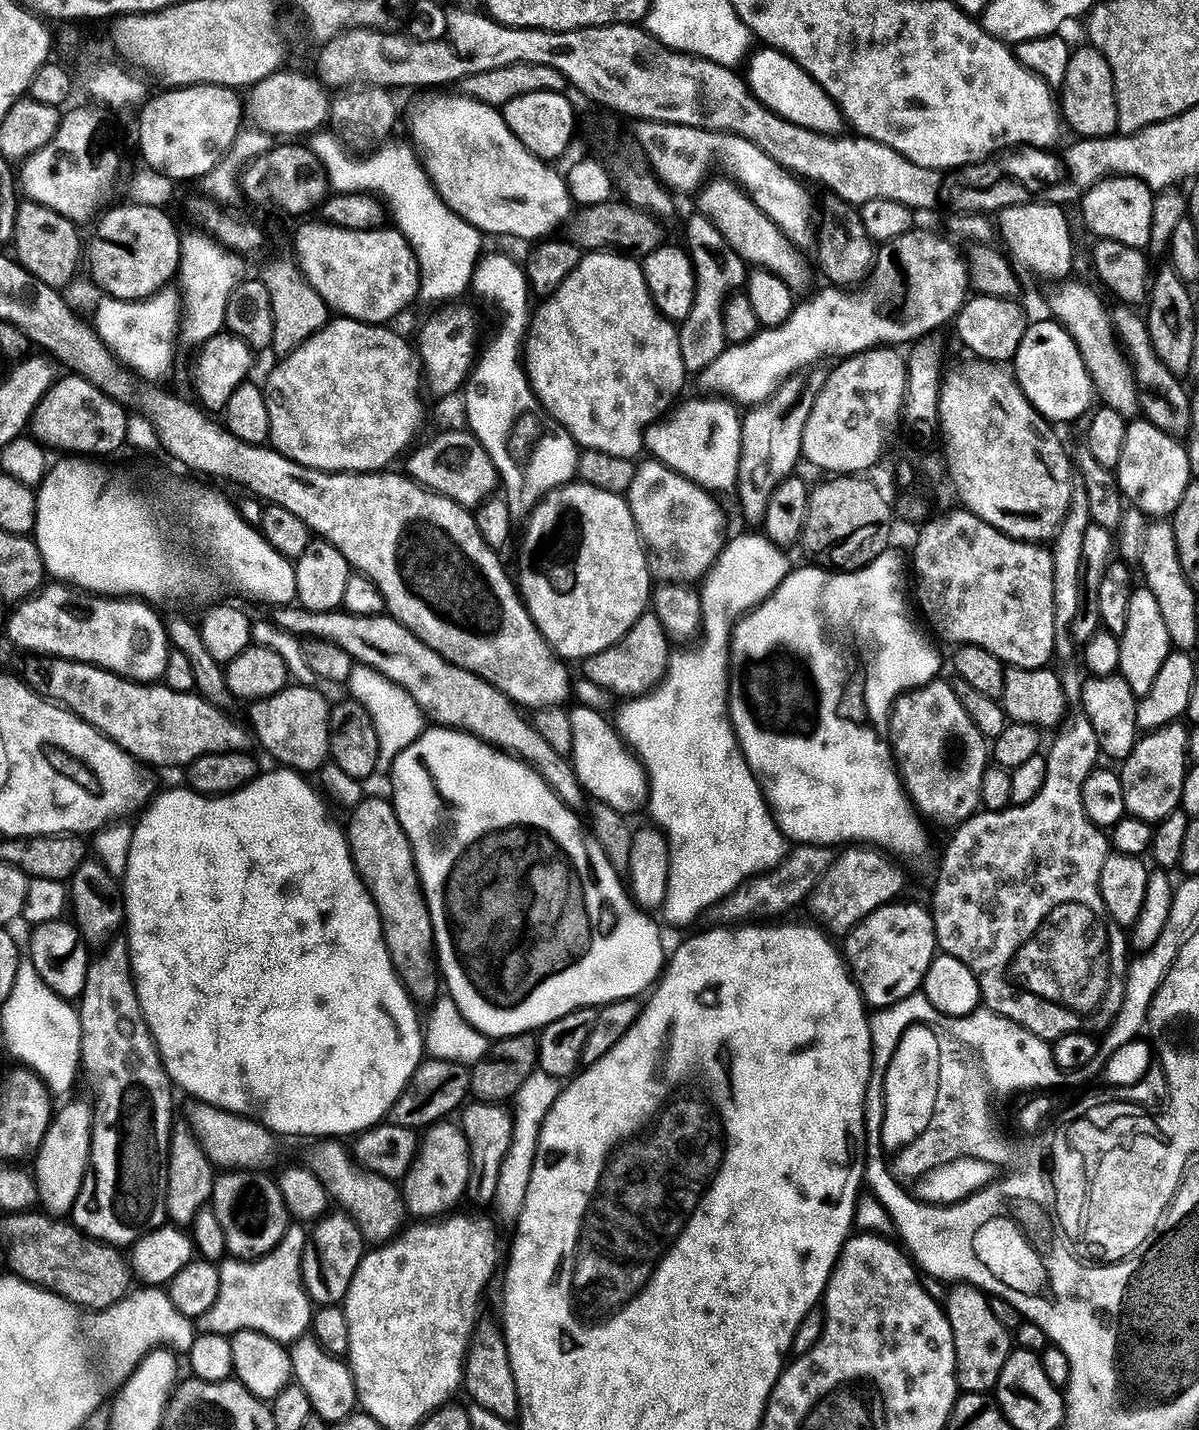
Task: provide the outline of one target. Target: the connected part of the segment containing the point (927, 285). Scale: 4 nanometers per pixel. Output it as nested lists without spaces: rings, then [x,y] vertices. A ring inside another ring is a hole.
[[[914,228],[907,232],[902,238],[894,239],[889,244],[881,245],[875,255],[873,282],[870,293],[858,294],[843,287],[826,286],[826,289],[797,303],[796,308],[788,319],[780,327],[761,329],[755,337],[746,343],[729,345],[724,352],[703,369],[697,377],[699,386],[712,396],[721,396],[732,400],[733,403],[744,408],[755,407],[766,401],[780,388],[788,377],[797,375],[801,370],[815,367],[820,360],[828,356],[835,358],[846,358],[856,356],[858,353],[868,352],[872,348],[881,346],[902,346],[900,344],[915,343],[916,339],[922,337],[930,330],[936,330],[948,323],[967,304],[970,296],[971,277],[963,266],[957,262],[950,252],[948,241],[941,241],[934,233]],[[905,274],[908,290],[908,316],[906,322],[889,316],[887,310],[880,306],[877,298],[890,298],[895,288],[902,284],[902,276]]]

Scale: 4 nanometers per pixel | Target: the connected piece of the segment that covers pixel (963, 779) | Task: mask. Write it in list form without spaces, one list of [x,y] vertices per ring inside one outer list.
[[[937,678],[899,696],[886,720],[886,736],[913,809],[925,821],[933,820],[952,830],[981,811],[982,778],[990,766],[990,744],[984,741],[959,694],[942,681]]]

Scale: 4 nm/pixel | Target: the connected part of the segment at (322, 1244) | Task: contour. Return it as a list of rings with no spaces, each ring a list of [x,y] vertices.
[[[343,1210],[334,1212],[325,1215],[324,1219],[311,1229],[308,1245],[304,1251],[302,1262],[304,1289],[308,1291],[309,1298],[316,1306],[343,1305],[350,1290],[350,1282],[354,1282],[354,1274],[366,1255],[366,1241],[356,1221]]]

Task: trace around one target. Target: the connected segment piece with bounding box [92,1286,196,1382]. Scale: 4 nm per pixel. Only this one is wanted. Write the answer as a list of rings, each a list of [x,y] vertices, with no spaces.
[[[144,1286],[137,1290],[140,1291],[133,1291],[118,1303],[101,1309],[92,1322],[95,1336],[106,1347],[107,1366],[122,1382],[127,1381],[149,1353],[168,1347],[186,1354],[196,1337],[193,1321],[178,1311],[165,1289]]]

